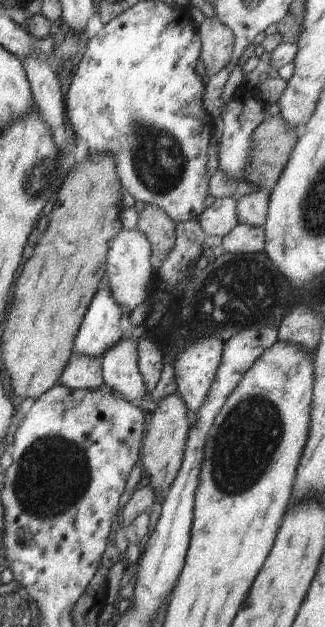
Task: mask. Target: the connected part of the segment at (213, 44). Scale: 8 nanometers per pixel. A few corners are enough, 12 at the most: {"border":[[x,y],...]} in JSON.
{"border":[[216,16],[198,28],[206,80],[229,66],[235,34]]}

